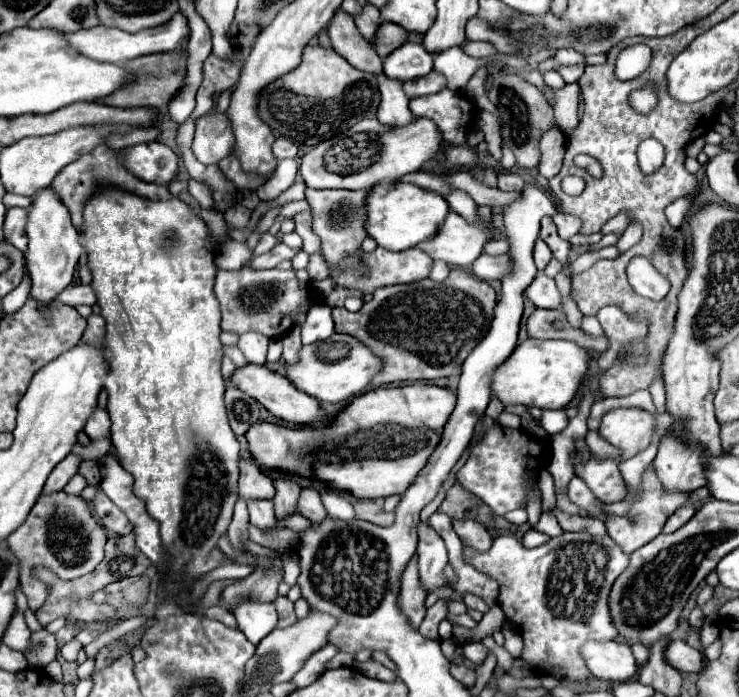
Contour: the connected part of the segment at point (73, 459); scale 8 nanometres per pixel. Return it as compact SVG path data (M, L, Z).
M68 454L50 474L50 478L46 480L46 486L44 486L44 492L54 492L54 490L62 490L68 480L78 474L78 466L80 466L82 458L78 454Z

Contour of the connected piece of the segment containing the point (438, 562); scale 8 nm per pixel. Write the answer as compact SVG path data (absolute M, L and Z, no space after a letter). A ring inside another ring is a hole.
M418 526L418 568L420 584L430 594L438 588L448 586L444 568L448 566L448 552L444 540L434 532L434 528Z

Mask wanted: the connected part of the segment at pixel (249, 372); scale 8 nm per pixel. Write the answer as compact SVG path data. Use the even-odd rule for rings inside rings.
M246 364L242 368L236 368L232 372L232 376L228 378L228 382L246 392L248 396L252 396L254 400L258 400L270 414L274 414L276 418L282 418L286 422L294 422L294 424L310 424L310 422L316 422L318 418L324 416L322 408L318 406L318 400L304 394L302 390L298 390L288 378L280 376L278 372L270 370L268 366L264 364Z

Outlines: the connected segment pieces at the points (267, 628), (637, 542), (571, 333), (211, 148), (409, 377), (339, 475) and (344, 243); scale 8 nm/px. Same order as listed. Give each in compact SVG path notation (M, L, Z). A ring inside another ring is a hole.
M244 596L232 610L240 632L252 642L258 644L266 634L276 628L276 608L274 602L260 602L256 598Z
M652 466L646 470L644 474L644 480L642 480L642 492L640 492L640 498L638 502L630 508L628 516L620 518L620 516L606 516L606 528L608 528L608 534L610 538L626 552L626 554L632 554L634 550L642 548L644 544L648 544L650 540L654 540L660 532L662 532L662 526L666 522L666 518L670 514L674 514L674 510L682 504L686 504L686 498L688 494L666 494L666 490L662 488L662 484L658 482L658 478L654 478L654 470Z
M534 310L528 318L528 336L530 338L560 338L578 342L578 346L584 346L586 350L604 352L608 348L606 336L592 338L582 330L576 330L568 324L566 314L562 310Z
M206 114L196 120L196 136L192 150L202 164L218 164L234 152L232 122L226 114Z
M452 268L450 276L440 284L426 278L406 286L386 286L382 290L376 290L374 298L366 302L360 308L360 312L352 314L346 308L334 308L332 316L336 332L346 332L358 338L360 342L366 342L366 346L370 346L374 354L386 360L382 374L378 374L372 382L372 386L382 386L392 382L416 382L416 380L438 380L444 376L458 376L466 356L488 334L490 322L494 318L494 306L496 306L496 292L488 282L472 276L462 268Z
M410 384L376 388L356 396L324 428L286 428L272 422L256 422L246 432L252 458L272 470L290 476L316 478L332 490L350 492L358 500L402 494L426 464L446 418L456 406L448 388Z
M306 188L306 200L312 206L312 230L320 238L322 244L322 256L334 264L340 266L340 260L344 254L354 254L360 250L360 242L368 236L364 230L364 196L366 190L350 192L350 190L312 190Z

